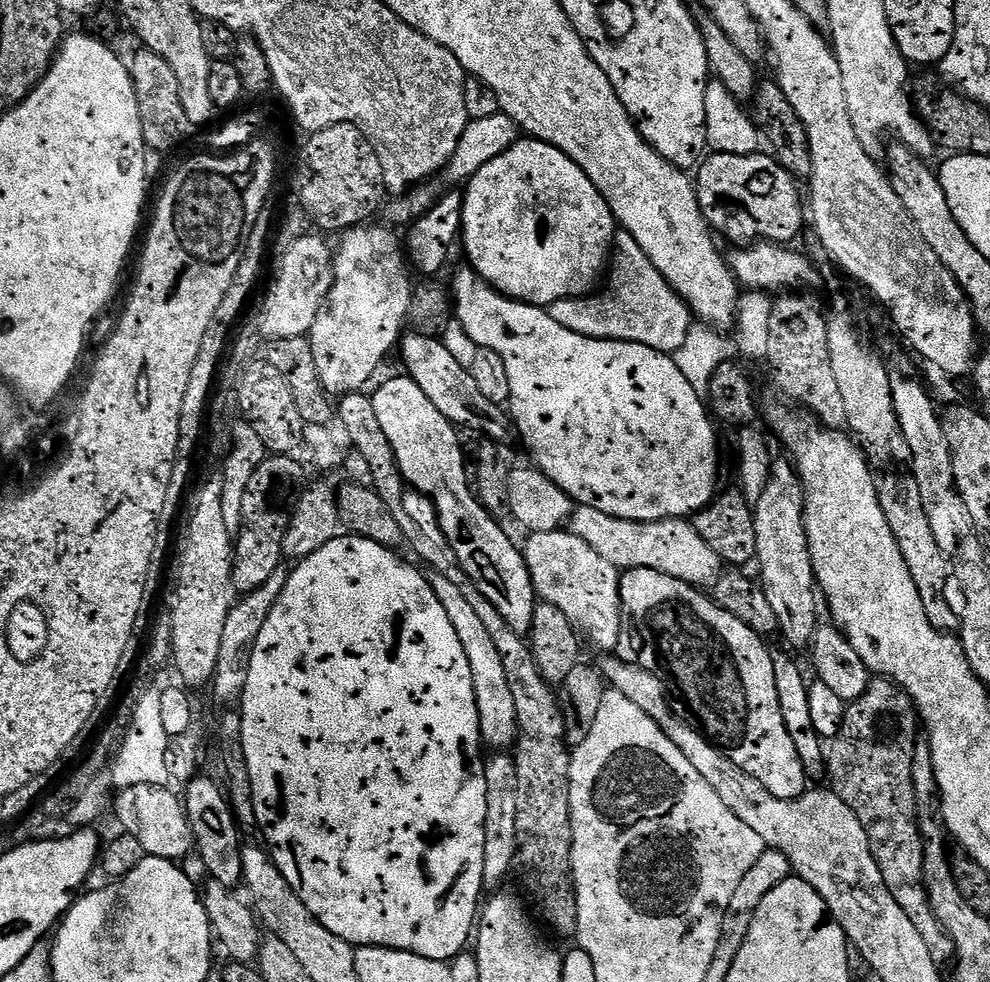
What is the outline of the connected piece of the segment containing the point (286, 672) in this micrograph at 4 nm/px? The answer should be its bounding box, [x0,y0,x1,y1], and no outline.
[238,534,486,961]

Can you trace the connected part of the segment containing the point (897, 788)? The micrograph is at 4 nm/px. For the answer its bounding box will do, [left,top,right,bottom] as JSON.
[828,679,956,966]

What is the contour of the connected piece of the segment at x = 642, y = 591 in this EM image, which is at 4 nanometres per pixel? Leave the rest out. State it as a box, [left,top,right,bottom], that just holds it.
[620,568,806,800]

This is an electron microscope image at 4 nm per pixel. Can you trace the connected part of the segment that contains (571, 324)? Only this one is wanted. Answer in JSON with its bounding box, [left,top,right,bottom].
[546,231,694,354]

